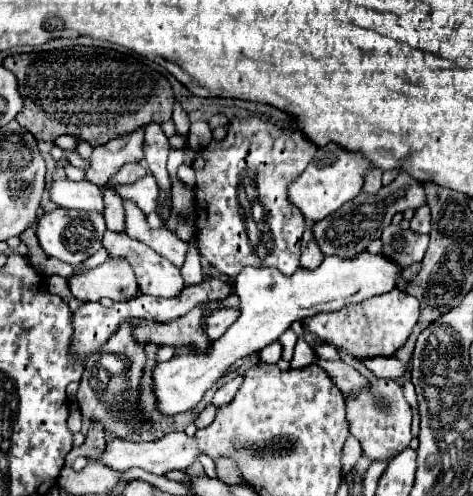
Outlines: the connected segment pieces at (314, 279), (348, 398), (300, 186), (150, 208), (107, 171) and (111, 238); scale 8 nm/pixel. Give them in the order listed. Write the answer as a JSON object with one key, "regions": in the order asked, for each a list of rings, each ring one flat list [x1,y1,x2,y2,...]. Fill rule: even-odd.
{"regions":[[[361,252,355,260,341,260,329,256,315,270,299,268,291,276,281,276,277,268,247,266,235,278,235,292,241,298,241,316,235,324,215,342,207,354,177,354,167,362,153,368,153,394,157,410,163,416,175,416,193,410,203,394,221,380,223,372,237,360,263,350,275,342,293,322,303,322,321,312,335,312,347,304,357,304,375,294,383,294,395,288,395,280,401,270,381,254],[277,292,277,294,275,294]],[[377,378,369,382,367,388,361,388,357,394,345,394,345,410,349,432,361,442,363,454,373,462,377,460,393,460,399,452,403,452,411,442,411,408,403,396,403,386,395,380]],[[327,144,325,148,317,148,315,158,305,168,305,172,289,184,289,202,297,206,305,220,317,222,325,216,333,214,345,202,353,200,363,188,363,172,369,170,371,164,359,152,345,152,335,144]],[[151,174,135,180,133,184,115,184,113,190,121,196,121,200,135,202,145,216,157,210,157,182]],[[143,127,110,140,107,144,95,146,93,154,89,156,89,166,85,168,85,180,95,186,105,186,111,176,119,172,121,166,129,162,141,162,143,153]],[[105,232,105,238,101,242,101,246,107,250,109,258,117,260,117,258,123,258,131,264,133,272,135,272,135,278,137,278,137,284,139,284,139,290,143,294,151,294,151,296,163,296,163,298,173,298,173,296,179,296,185,288,185,282,181,278,181,272,177,266,173,266,169,260,165,260,163,256,159,256,157,252,153,252,153,248,149,248,147,244,141,244,139,240,133,240,129,238,127,234,119,234,119,232]]]}

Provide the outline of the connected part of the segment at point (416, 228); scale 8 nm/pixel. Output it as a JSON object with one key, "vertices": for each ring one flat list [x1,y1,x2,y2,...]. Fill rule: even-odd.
{"vertices":[[421,206,415,216,411,218,411,230,413,232,419,232,419,234,429,234,429,226,431,226,431,220,429,220,429,208,427,206]]}

